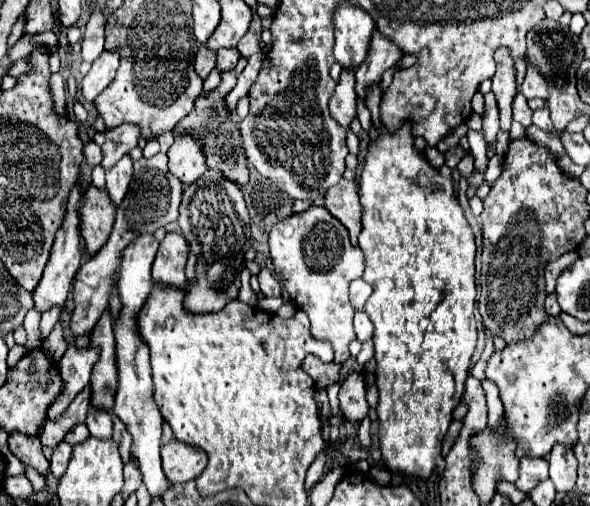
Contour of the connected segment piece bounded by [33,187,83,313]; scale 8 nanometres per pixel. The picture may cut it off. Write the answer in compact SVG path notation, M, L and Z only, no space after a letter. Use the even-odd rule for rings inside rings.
M75 187L71 191L71 197L69 197L69 207L67 207L67 215L65 215L65 223L61 225L61 229L57 231L55 235L55 243L53 243L53 251L51 251L51 257L47 261L47 267L43 271L43 277L37 285L37 289L33 291L33 301L35 301L35 309L39 313L45 313L49 311L51 307L59 307L59 309L65 309L65 303L67 303L67 295L69 295L69 289L71 289L71 281L77 273L77 269L81 267L81 249L79 249L79 203L81 203L81 189Z

